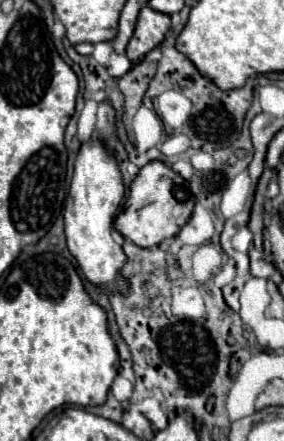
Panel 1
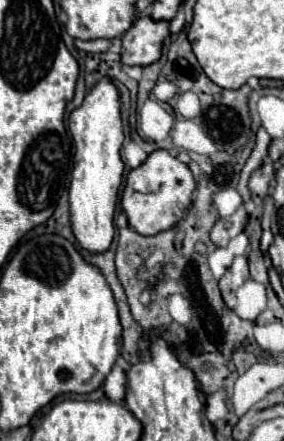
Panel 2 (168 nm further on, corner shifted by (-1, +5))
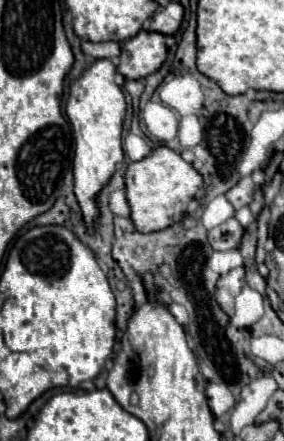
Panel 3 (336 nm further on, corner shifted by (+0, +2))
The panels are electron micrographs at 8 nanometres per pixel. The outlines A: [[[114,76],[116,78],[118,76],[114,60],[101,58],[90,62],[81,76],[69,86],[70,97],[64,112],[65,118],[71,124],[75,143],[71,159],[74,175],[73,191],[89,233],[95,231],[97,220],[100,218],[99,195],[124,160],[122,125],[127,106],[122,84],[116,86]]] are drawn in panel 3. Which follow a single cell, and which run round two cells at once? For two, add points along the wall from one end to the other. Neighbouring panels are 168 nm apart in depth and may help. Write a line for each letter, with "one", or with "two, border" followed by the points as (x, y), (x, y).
A: one

